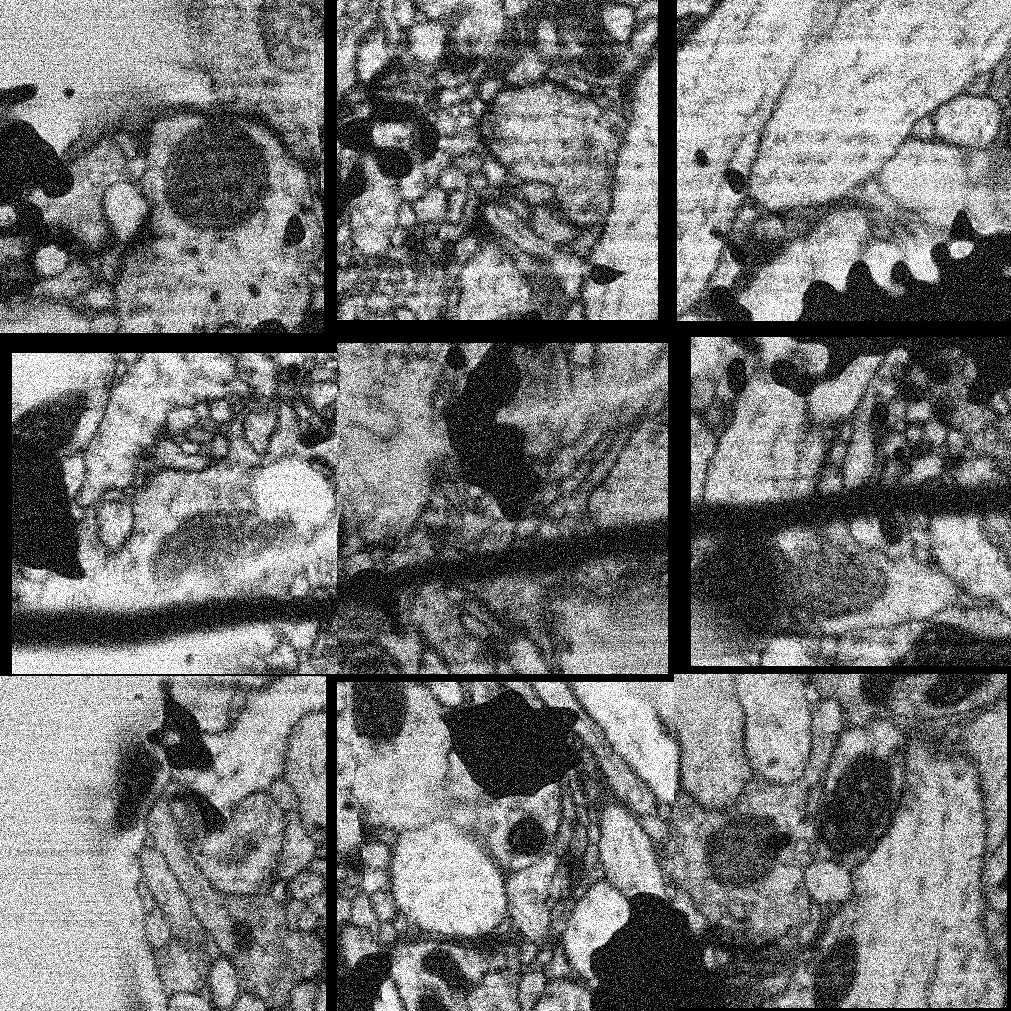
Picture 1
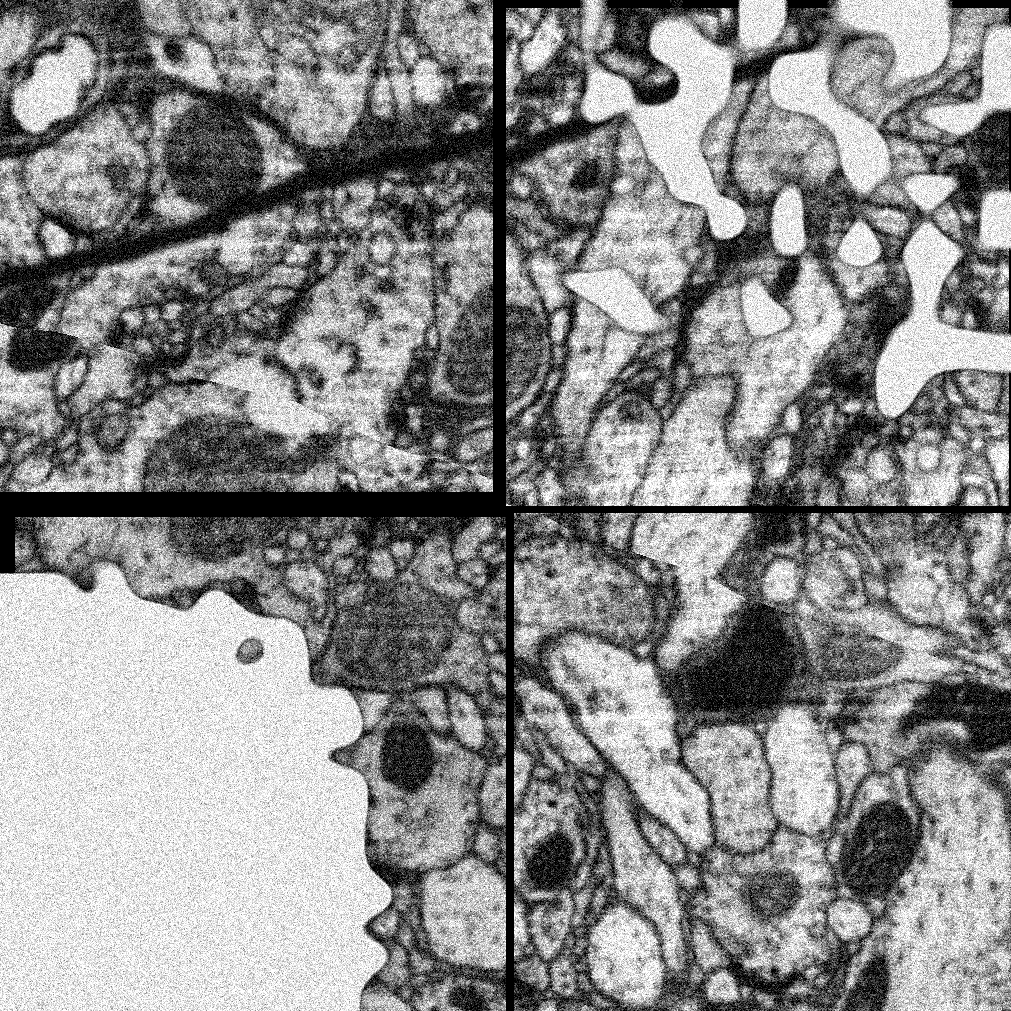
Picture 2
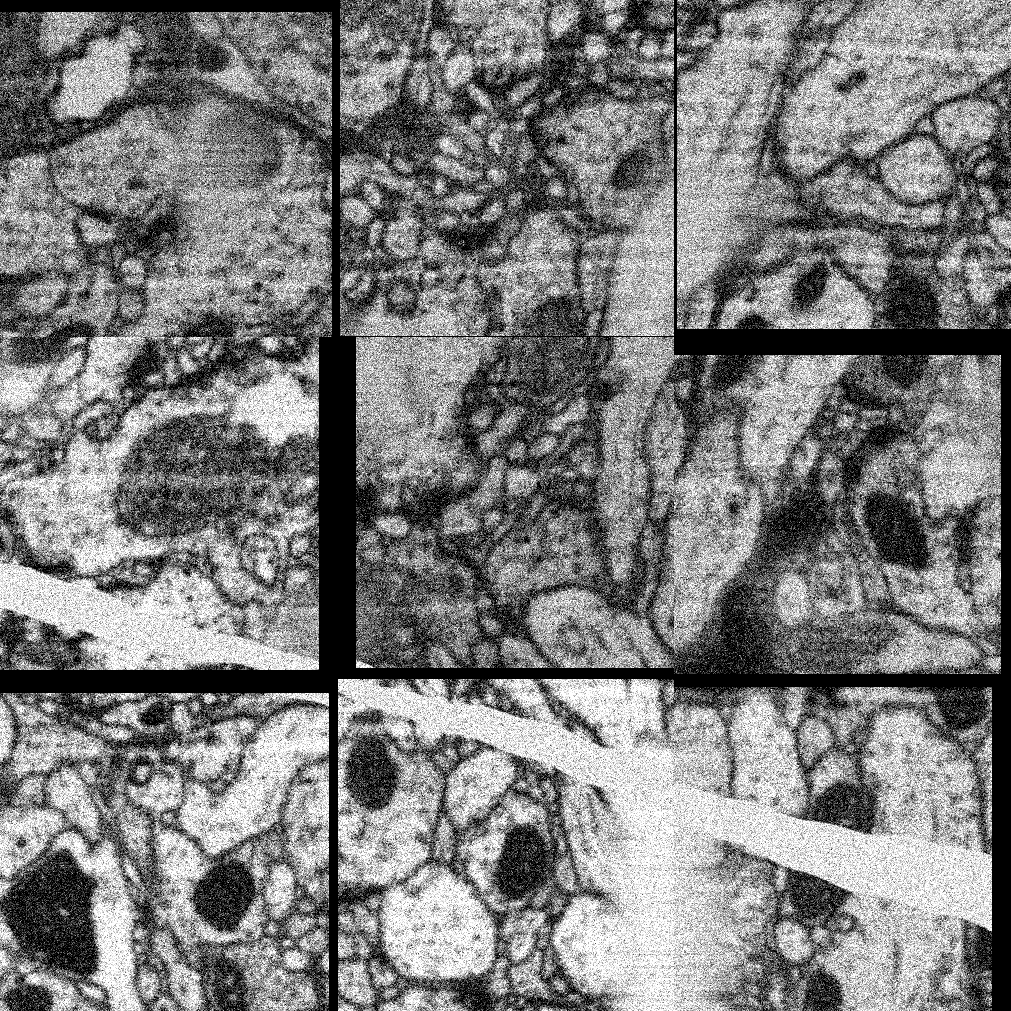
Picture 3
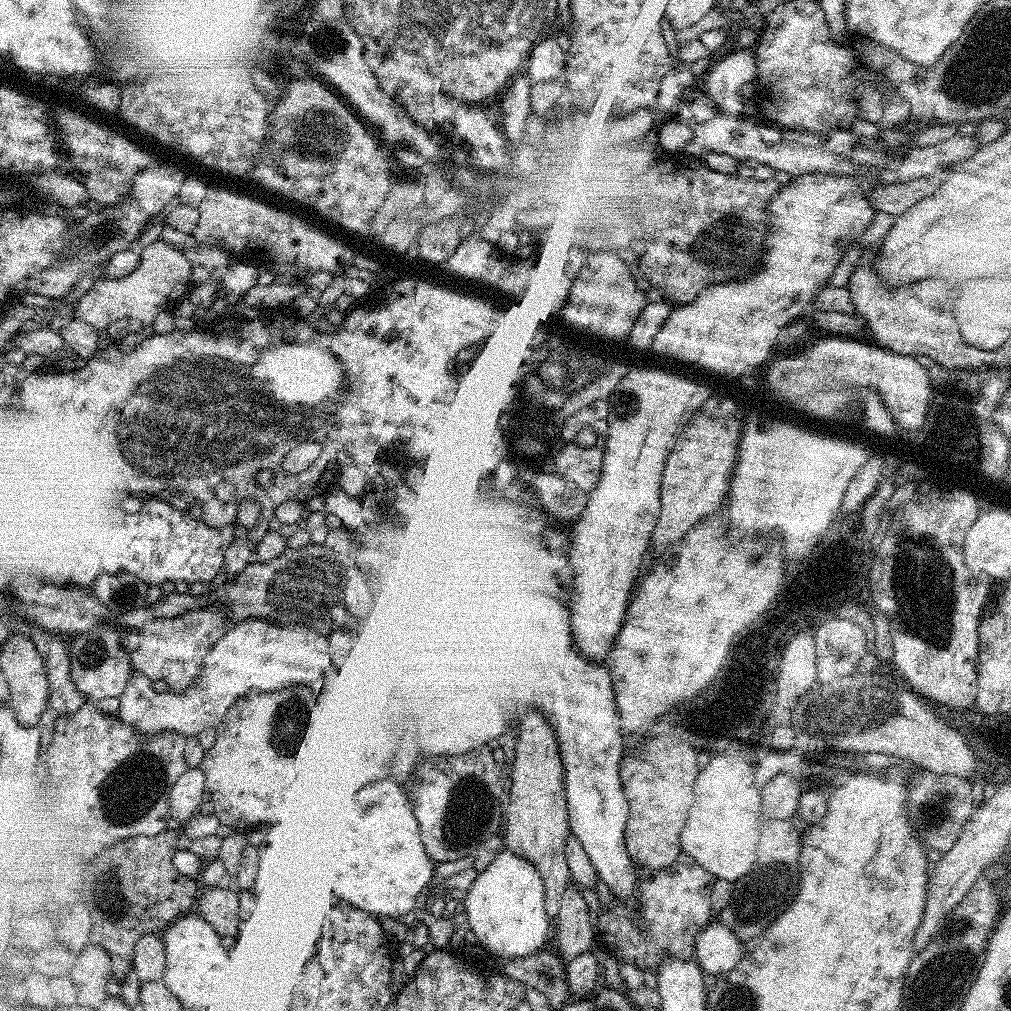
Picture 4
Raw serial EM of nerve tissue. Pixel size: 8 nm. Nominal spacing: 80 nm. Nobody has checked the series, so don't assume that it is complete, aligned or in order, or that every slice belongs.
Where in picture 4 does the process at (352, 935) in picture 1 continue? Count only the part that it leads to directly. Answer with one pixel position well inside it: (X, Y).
(220, 908)

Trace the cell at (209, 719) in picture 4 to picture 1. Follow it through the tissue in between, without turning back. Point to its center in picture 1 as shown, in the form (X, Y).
(223, 769)

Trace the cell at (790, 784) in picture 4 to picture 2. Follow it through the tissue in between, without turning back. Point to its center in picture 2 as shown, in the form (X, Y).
(769, 909)

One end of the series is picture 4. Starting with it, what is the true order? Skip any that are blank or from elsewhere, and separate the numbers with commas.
4, 3, 2, 1

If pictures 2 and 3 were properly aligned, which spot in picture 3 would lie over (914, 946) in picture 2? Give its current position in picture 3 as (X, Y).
(858, 978)

